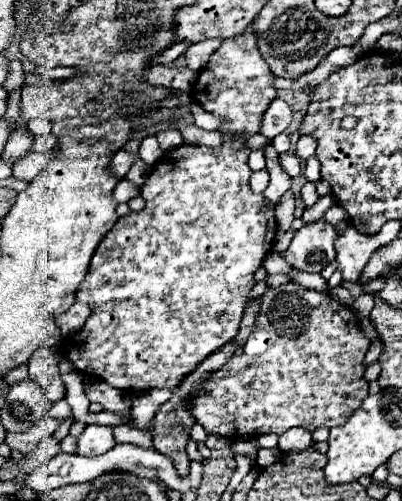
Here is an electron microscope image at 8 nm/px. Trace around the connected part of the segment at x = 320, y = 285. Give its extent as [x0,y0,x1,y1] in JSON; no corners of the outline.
[289,269,328,292]

